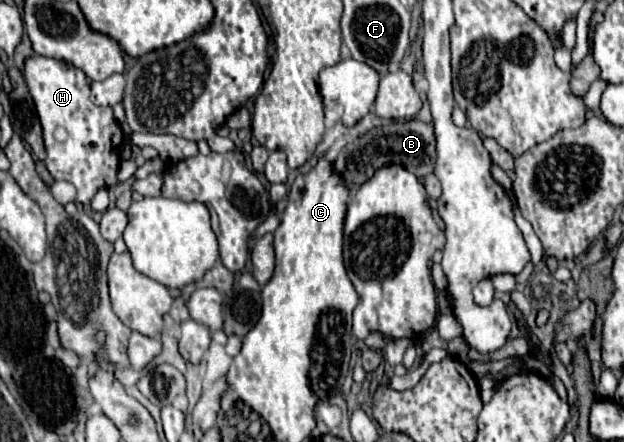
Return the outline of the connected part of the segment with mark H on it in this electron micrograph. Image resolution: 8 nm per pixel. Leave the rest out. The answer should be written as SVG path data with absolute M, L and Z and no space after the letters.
M34 54L32 58L26 60L24 78L28 84L30 96L34 100L40 124L42 124L44 148L46 148L44 164L46 164L48 172L54 176L54 180L68 180L76 186L76 204L88 204L100 188L106 188L106 190L114 188L116 176L118 176L118 166L120 166L120 146L124 142L124 134L112 114L112 108L100 108L100 106L92 104L90 84L88 84L86 74L60 60Z

